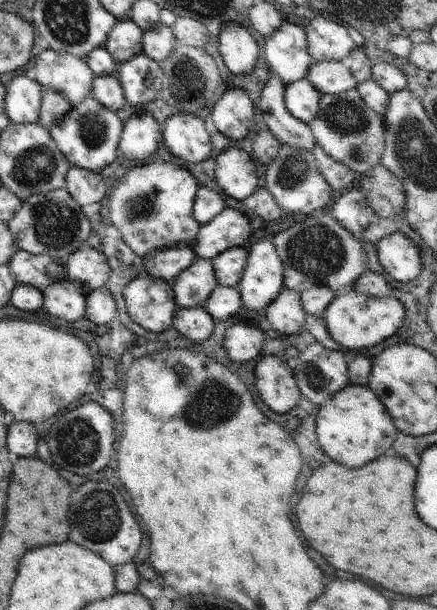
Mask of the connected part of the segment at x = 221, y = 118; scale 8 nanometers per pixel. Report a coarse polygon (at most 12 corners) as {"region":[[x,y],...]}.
{"region":[[234,88],[209,117],[218,132],[236,141],[258,116],[250,95]]}

